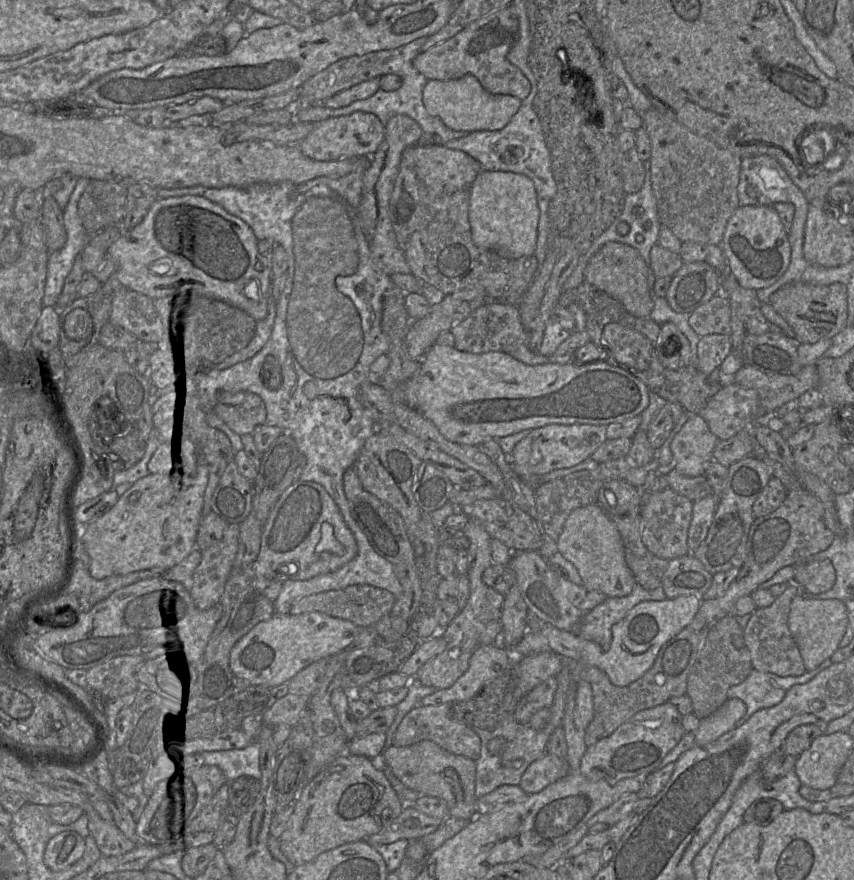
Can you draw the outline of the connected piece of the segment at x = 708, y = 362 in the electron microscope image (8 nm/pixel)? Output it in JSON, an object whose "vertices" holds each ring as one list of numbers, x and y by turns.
{"vertices":[[724,334,702,336,697,344,697,366,695,367,705,376,709,376,720,367,731,351,730,336]]}

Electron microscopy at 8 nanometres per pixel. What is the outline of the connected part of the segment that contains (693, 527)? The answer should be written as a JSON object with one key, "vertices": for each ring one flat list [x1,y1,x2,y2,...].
{"vertices":[[712,494,694,502,693,517,688,532,690,551,695,551,706,538,719,501,720,497]]}

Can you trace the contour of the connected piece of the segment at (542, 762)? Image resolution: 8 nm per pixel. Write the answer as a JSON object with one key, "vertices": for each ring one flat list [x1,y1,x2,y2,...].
{"vertices":[[545,753,526,769,521,777,520,788,527,794,535,794,570,772,570,766,565,758]]}

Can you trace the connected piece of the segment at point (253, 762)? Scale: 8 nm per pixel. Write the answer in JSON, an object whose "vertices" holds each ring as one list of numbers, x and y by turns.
{"vertices":[[256,742,243,749,204,751,201,754,204,764,219,767,228,782,240,776,251,776,259,781,261,779,260,748]]}

